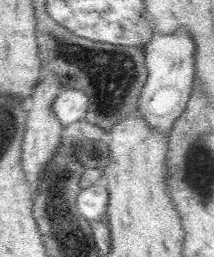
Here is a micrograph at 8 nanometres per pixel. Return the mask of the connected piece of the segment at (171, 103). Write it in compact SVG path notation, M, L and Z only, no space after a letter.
M181 27L170 34L154 33L145 47L148 78L138 99L145 121L154 132L168 137L173 122L185 111L195 77L195 43Z

